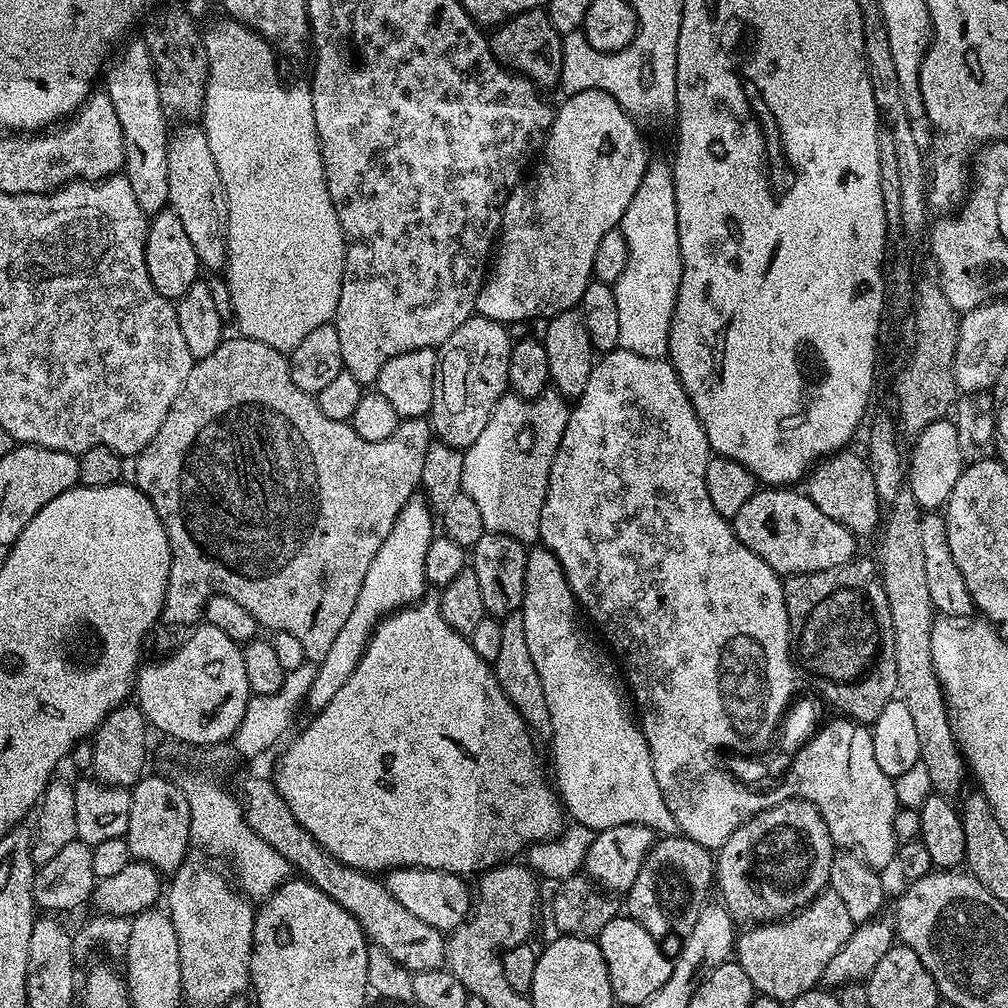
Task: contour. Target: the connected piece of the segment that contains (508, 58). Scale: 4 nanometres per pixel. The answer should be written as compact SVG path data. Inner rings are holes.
M543 7L519 12L518 15L505 20L498 30L493 32L496 33L491 33L490 43L492 51L496 53L496 59L501 64L541 85L559 82L560 75L564 72L565 37L555 19Z

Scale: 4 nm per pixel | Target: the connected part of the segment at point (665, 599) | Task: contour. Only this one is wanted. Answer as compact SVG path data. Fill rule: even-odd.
M617 347L615 350L599 357L598 363L596 367L592 369L592 374L588 379L586 390L575 401L575 404L571 409L568 418L568 428L565 430L564 436L560 440L560 449L557 450L556 458L552 463L552 473L548 475L548 497L544 500L544 509L542 510L542 518L540 519L540 540L544 541L556 553L556 555L560 557L561 564L565 568L566 573L568 573L569 584L573 588L577 601L582 605L583 611L587 613L587 615L589 612L589 614L592 615L593 622L604 631L605 638L612 643L613 649L611 648L611 651L615 653L618 660L618 655L620 655L621 661L619 660L619 663L622 665L622 672L626 677L627 687L634 693L634 700L638 705L639 715L642 717L644 736L647 737L649 746L652 750L653 765L655 766L656 774L660 779L660 786L667 798L668 807L671 808L672 815L675 816L675 823L678 825L679 831L683 833L683 835L690 837L694 842L701 844L703 848L718 850L726 843L726 841L728 841L730 834L734 834L734 830L738 830L738 826L740 824L745 824L751 816L757 816L759 812L764 812L768 808L773 808L775 804L781 804L784 800L809 800L811 804L817 804L820 807L820 813L830 830L833 841L835 841L841 849L855 850L861 857L863 857L864 861L866 861L871 868L877 870L885 868L887 864L897 856L898 841L896 842L896 837L898 837L898 831L895 828L895 820L898 817L897 785L894 783L893 777L888 776L887 773L880 768L879 758L875 754L875 742L872 740L871 731L869 731L865 725L851 718L836 718L840 720L832 721L829 719L827 723L820 728L816 735L812 737L812 740L806 742L804 748L797 753L793 759L791 768L788 769L783 779L776 784L778 786L773 792L758 792L762 790L757 790L755 787L741 782L737 777L736 781L735 778L732 777L731 770L728 769L727 762L724 761L724 755L726 755L731 748L742 747L744 740L752 739L754 743L760 744L763 740L770 739L772 731L774 731L774 733L777 731L782 717L788 710L789 705L792 704L794 700L794 693L792 694L792 691L796 688L796 668L792 665L792 656L794 660L794 624L792 628L793 617L790 615L785 581L781 579L777 572L771 568L762 557L758 554L754 554L740 539L738 539L735 529L732 528L729 517L723 516L716 509L714 502L711 501L710 490L707 486L706 472L708 470L708 463L712 460L714 455L712 445L709 443L708 431L704 428L704 424L700 420L700 415L697 414L696 407L692 404L691 397L688 396L688 391L681 380L680 373L676 370L675 364L664 358L643 356L637 352L630 352L626 348Z

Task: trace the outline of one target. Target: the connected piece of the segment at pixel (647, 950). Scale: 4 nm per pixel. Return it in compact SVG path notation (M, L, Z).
M618 914L600 932L598 943L612 979L612 994L617 1001L639 1006L646 1002L672 976L673 961L660 949L661 941L650 935L631 915Z

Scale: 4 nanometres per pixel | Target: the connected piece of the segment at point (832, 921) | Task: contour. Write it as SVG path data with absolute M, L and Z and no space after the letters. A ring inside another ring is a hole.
M825 891L794 916L749 927L734 944L735 959L746 970L759 993L790 1002L821 983L830 960L852 936L854 921L838 893Z

